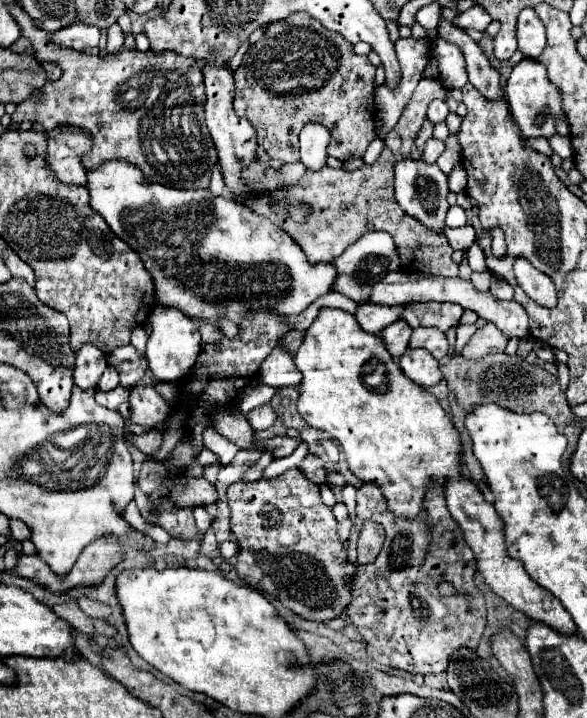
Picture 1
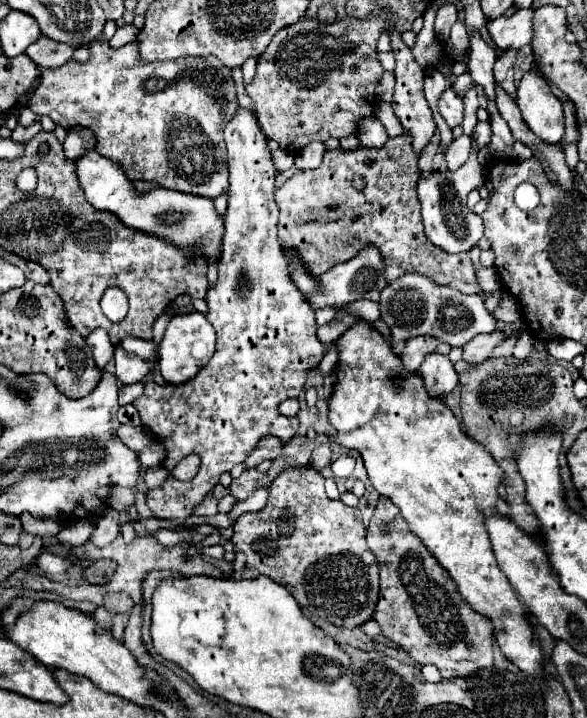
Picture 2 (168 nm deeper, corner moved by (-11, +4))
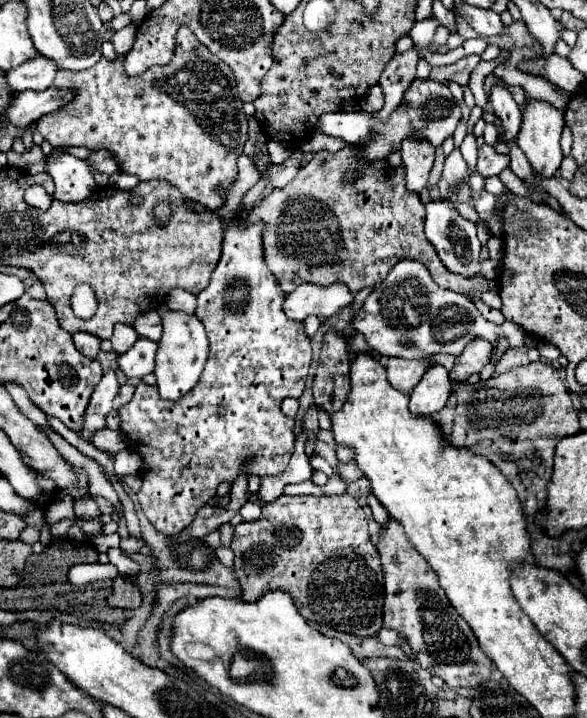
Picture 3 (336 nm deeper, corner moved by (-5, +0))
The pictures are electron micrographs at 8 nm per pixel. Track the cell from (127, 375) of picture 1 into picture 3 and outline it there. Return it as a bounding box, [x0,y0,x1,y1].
[111,323,137,353]

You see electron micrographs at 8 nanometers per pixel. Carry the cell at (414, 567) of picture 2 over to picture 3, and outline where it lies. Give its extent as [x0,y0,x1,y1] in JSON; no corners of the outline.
[379,519,491,687]

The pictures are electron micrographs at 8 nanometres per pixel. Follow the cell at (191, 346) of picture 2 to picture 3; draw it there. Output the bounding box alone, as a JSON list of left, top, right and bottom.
[155,305,209,401]

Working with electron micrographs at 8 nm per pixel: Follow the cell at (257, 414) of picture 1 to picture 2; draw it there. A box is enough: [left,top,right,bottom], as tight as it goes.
[279,399,299,417]

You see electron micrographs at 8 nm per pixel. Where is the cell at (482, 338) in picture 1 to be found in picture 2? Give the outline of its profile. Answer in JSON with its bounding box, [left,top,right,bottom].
[463,333,507,363]

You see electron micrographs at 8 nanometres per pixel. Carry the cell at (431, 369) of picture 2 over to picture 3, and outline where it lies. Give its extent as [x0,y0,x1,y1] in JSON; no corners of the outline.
[409,365,451,417]

